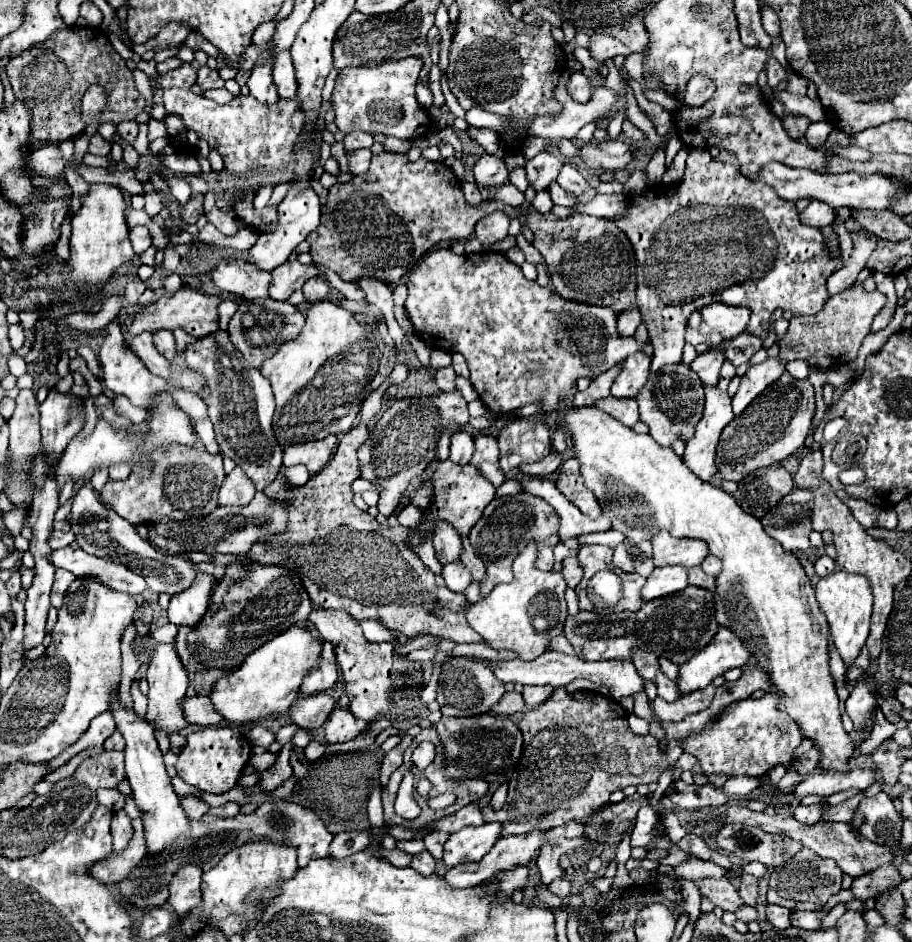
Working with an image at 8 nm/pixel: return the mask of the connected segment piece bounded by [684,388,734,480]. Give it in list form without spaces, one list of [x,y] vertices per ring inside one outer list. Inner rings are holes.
[[[706,388],[706,406],[702,420],[694,426],[694,436],[686,442],[684,464],[702,480],[710,480],[716,474],[716,444],[720,432],[734,418],[732,400],[718,388]]]

